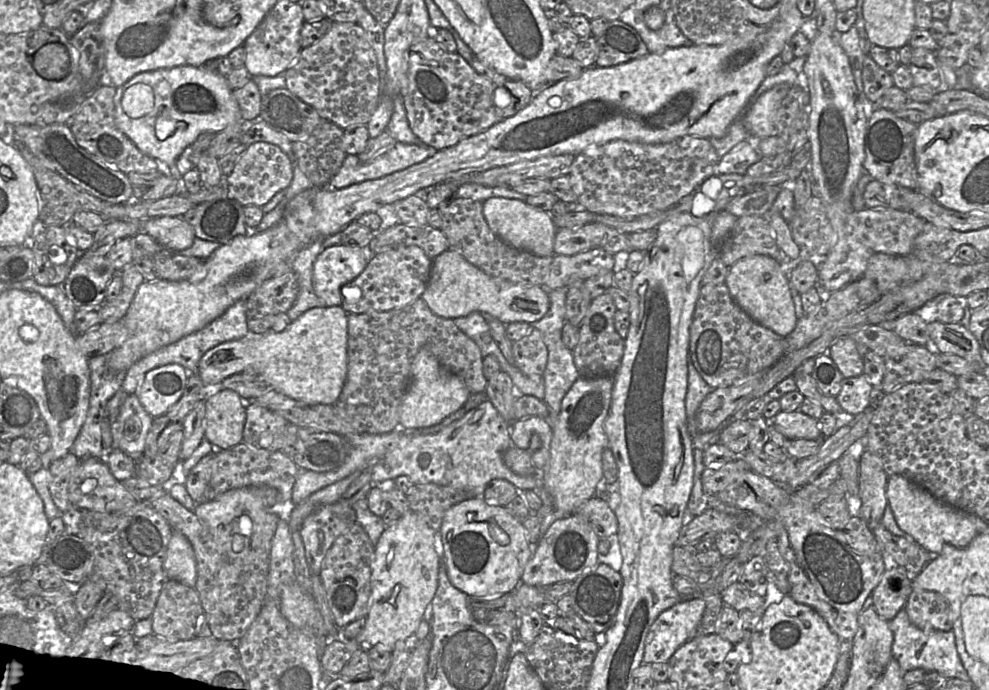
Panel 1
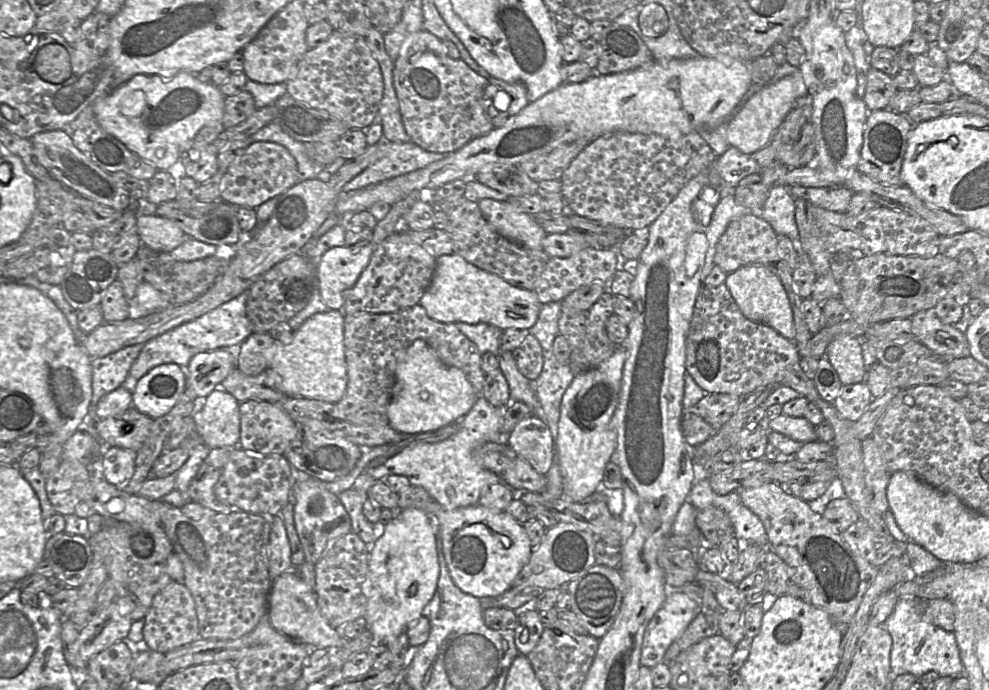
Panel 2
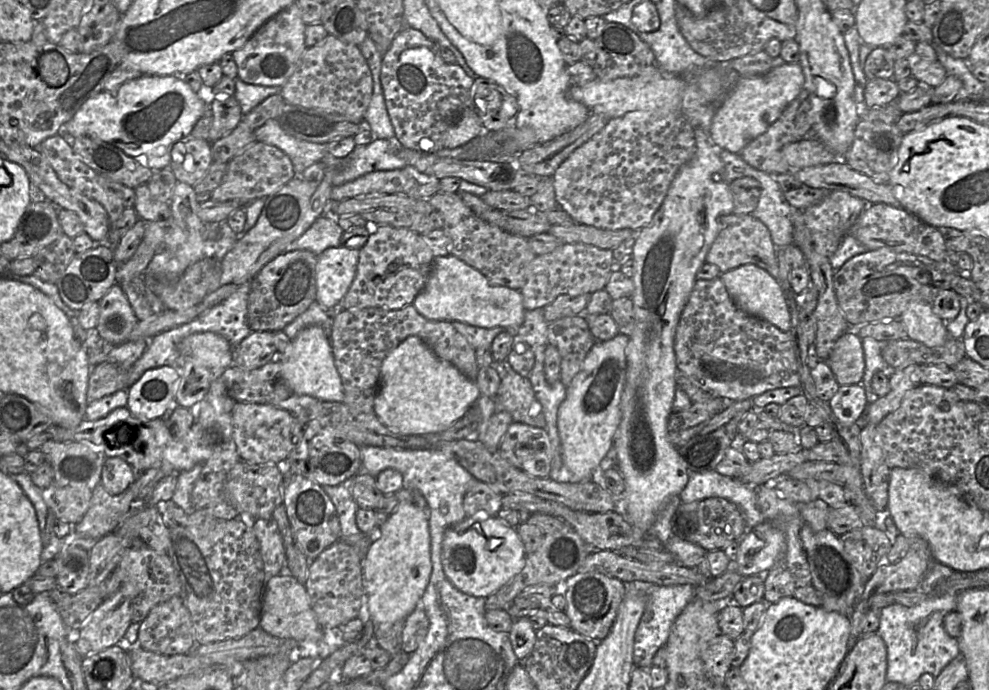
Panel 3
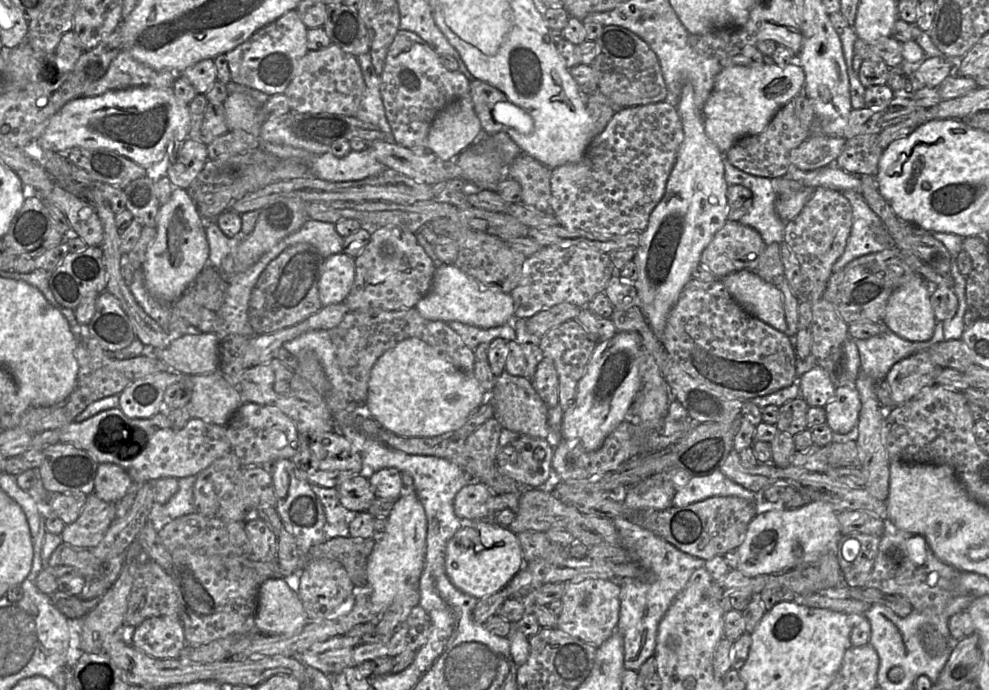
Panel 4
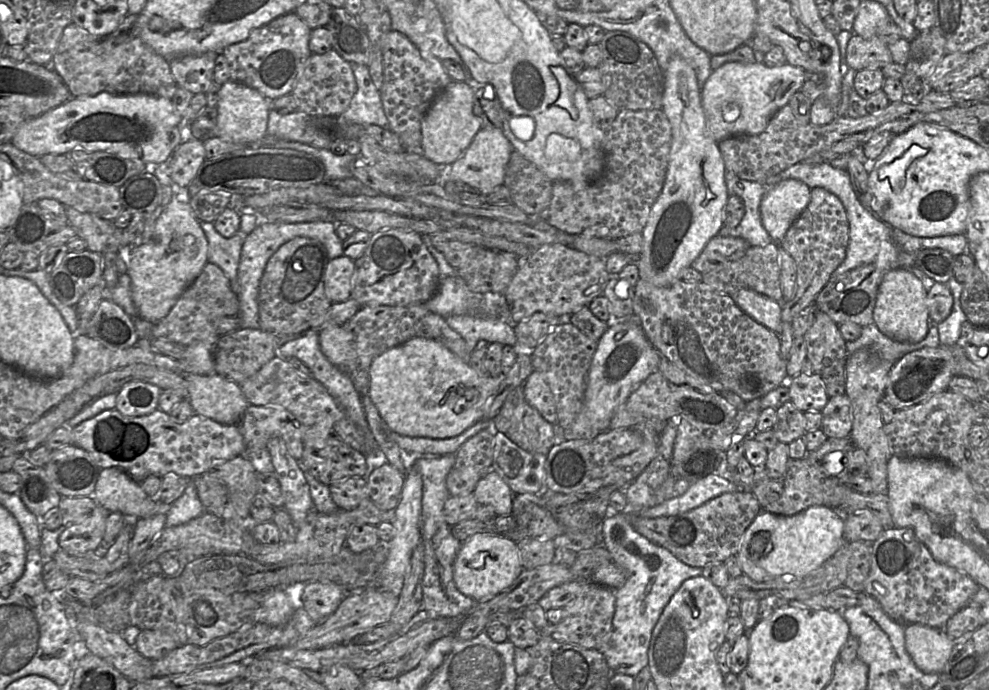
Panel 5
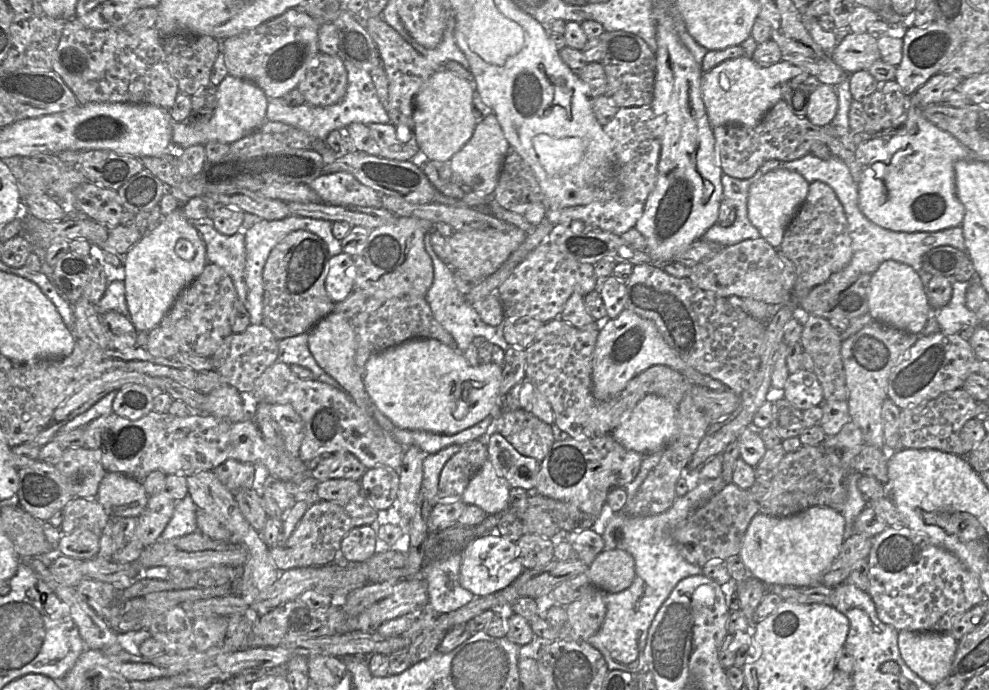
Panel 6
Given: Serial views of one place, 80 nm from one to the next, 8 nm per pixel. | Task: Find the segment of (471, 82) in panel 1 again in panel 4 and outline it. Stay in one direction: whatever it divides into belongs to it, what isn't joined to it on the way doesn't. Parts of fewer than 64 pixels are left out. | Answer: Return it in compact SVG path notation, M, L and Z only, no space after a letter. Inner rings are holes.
M399 30L390 45L380 93L393 141L411 150L428 149L428 132L437 113L453 101L470 94L470 81L460 71L446 69L440 55L416 33Z

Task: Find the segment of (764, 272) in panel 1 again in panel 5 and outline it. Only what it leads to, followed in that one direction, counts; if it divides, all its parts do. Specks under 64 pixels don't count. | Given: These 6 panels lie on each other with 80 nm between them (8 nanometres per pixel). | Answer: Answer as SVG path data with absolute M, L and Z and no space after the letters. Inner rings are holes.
M741 289L730 295L735 303L757 322L778 335L782 329L781 302L775 301L752 289Z

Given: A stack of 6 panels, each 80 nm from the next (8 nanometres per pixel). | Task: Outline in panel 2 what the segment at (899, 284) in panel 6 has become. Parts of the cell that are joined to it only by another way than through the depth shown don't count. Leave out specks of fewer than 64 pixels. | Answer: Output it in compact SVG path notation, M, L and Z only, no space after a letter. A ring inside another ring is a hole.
M933 308L921 310L911 317L915 339L945 358L968 356L969 346L965 333L951 324L943 323Z

